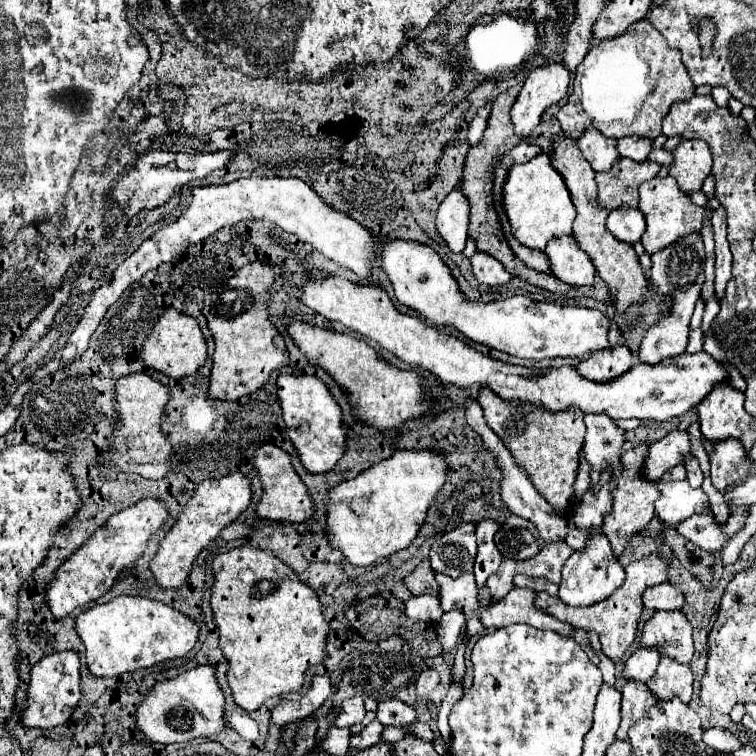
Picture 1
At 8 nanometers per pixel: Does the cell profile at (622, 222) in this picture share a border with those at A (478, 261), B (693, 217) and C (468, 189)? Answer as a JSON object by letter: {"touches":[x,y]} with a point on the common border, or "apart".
{"A":"apart","B":{"touches":[644,220]},"C":"apart"}

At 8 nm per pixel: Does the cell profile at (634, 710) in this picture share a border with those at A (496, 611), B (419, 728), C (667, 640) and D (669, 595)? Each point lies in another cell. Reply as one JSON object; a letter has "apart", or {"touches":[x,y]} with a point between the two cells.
{"A":"apart","B":"apart","C":"apart","D":"apart"}

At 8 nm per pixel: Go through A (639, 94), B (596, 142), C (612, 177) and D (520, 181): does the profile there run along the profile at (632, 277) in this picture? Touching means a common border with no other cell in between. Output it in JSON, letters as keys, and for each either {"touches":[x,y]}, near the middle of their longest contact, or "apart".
{"A":{"touches":[569,137]},"B":{"touches":[585,157]},"C":{"touches":[596,195]},"D":{"touches":[566,188]}}

